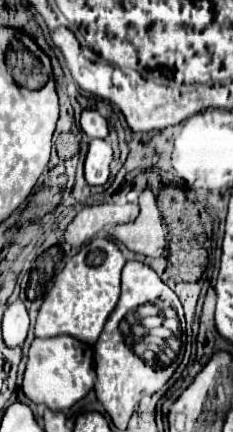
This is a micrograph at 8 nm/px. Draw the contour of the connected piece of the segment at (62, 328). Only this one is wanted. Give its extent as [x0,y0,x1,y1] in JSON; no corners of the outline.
[35,239,125,345]

